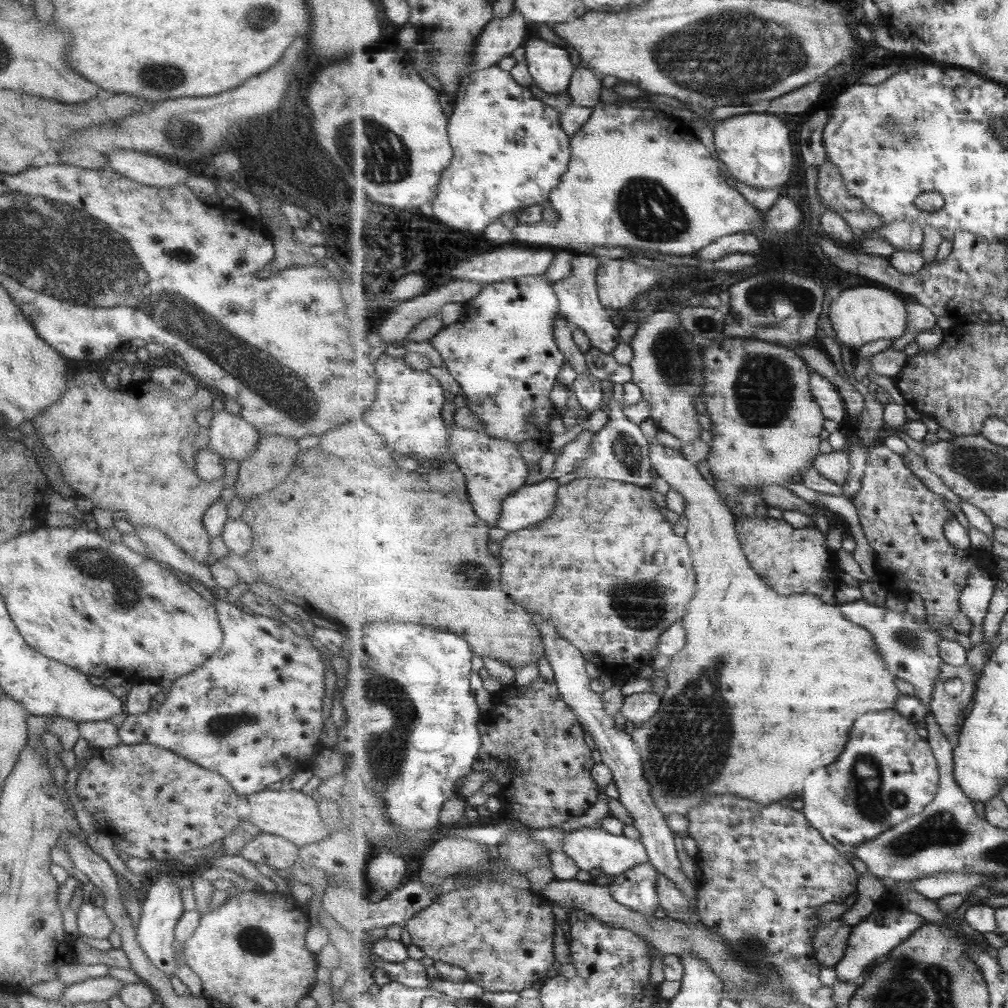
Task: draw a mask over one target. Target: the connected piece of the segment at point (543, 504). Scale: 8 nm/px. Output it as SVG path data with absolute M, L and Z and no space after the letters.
M552 478L524 485L506 500L498 527L512 533L549 520L557 509L561 485L559 479Z

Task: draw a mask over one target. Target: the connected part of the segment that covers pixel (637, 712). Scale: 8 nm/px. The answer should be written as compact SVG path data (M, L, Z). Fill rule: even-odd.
M651 691L628 696L625 699L621 714L626 717L628 723L646 724L662 710L664 700L660 695L659 692Z

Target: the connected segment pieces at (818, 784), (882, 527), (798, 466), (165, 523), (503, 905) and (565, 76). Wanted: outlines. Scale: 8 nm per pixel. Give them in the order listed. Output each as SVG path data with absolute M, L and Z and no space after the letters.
M897 709L882 710L858 718L852 740L848 742L848 748L842 754L842 758L836 764L816 770L814 776L808 777L806 794L803 797L805 804L803 811L809 821L822 831L824 838L849 859L858 857L859 846L869 840L876 840L909 818L924 813L938 797L940 786L941 767L933 744L928 738L922 738L918 734L916 724Z
M883 443L869 454L863 489L855 505L868 540L878 553L880 569L894 568L898 580L912 582L906 592L916 592L928 602L927 618L932 628L952 626L958 633L970 635L975 624L962 608L961 598L975 568L996 571L995 554L980 552L978 558L964 558L972 548L962 550L948 542L946 523L955 516L944 505L942 495L930 490L908 468L903 455L896 454Z
M728 336L706 344L705 363L707 385L702 400L715 427L706 460L714 476L713 482L738 520L742 515L768 517L770 506L757 490L762 485L803 483L803 470L814 467L821 454L820 434L825 431L827 418L813 393L813 370L801 354L794 352L794 348L746 337Z
M96 371L90 372L78 372L76 375L71 375L68 380L68 390L64 393L64 396L51 404L48 408L45 408L34 420L32 420L35 431L45 447L48 448L54 461L56 461L62 474L64 481L69 483L71 488L75 492L75 496L82 496L88 498L93 502L94 508L103 508L112 512L118 510L124 510L127 513L127 519L134 526L142 525L145 527L154 527L161 530L162 533L177 544L190 558L193 558L196 562L203 562L207 564L206 558L211 553L211 536L206 528L204 528L203 514L206 509L214 502L221 498L223 485L221 481L204 482L198 475L195 469L196 454L200 450L206 450L206 447L210 447L209 442L209 427L200 426L197 423L197 412L204 410L205 408L211 408L212 401L218 397L218 393L206 386L200 385L198 390L194 393L193 397L178 399L175 394L169 392L166 387L157 385L148 380L141 383L133 383L126 389L110 390L105 385L102 373Z
M484 880L473 887L449 890L428 908L406 922L413 944L434 961L455 964L469 973L468 980L481 984L491 994L521 993L552 976L555 953L556 921L553 902L542 894L519 889L509 882Z
M536 35L527 42L525 50L531 76L540 88L550 94L569 92L577 65L572 62L567 48Z

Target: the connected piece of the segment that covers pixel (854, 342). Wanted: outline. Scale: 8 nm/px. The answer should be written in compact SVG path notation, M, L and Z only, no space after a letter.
M872 286L848 289L837 295L831 304L830 321L837 340L856 352L871 342L882 339L898 340L906 334L910 323L908 306L892 292Z

